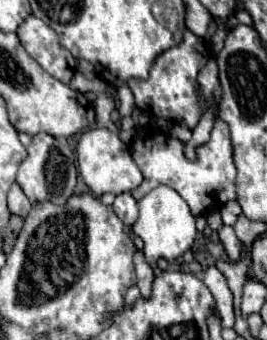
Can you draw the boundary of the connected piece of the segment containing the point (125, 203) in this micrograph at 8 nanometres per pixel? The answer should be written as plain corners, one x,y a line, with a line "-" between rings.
121,193
115,197
113,209
117,213
117,217
125,223
125,225
133,225
137,221
139,211
137,211
137,201
133,199
131,193

